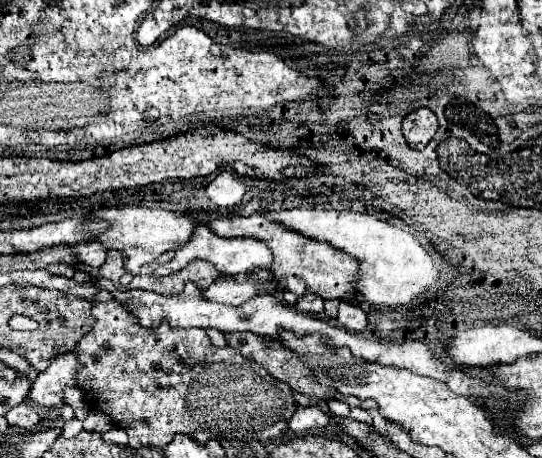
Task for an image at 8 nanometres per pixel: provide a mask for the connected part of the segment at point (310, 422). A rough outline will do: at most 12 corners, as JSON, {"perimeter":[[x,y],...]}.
{"perimeter":[[298,407],[288,421],[294,433],[324,427],[330,421],[320,407]]}

